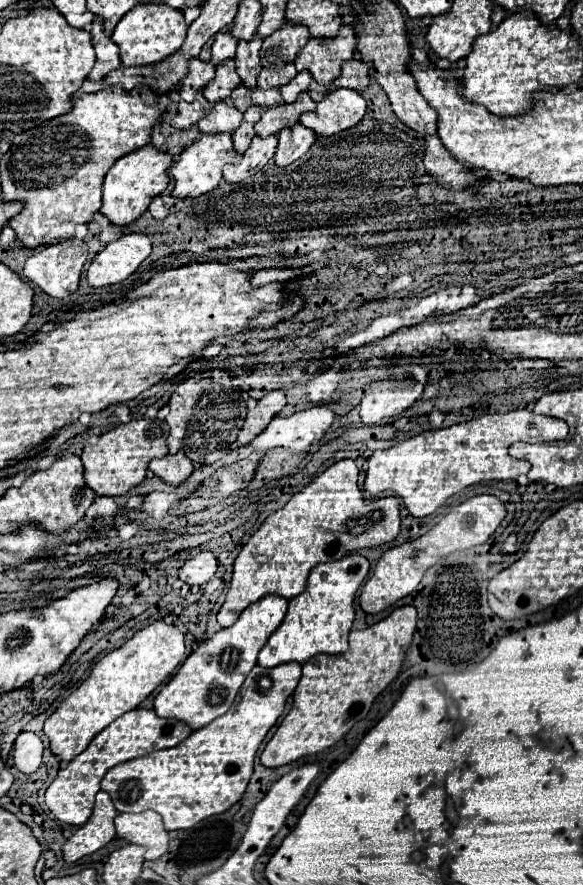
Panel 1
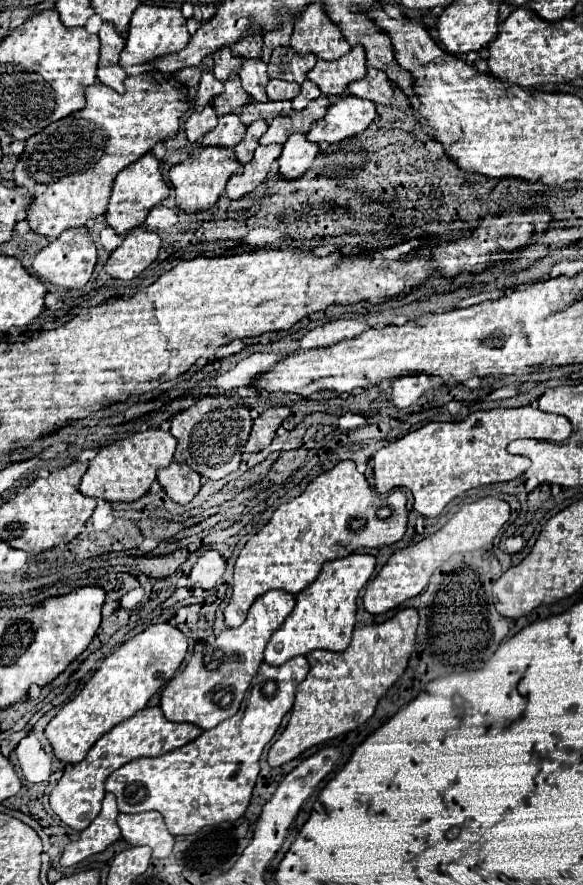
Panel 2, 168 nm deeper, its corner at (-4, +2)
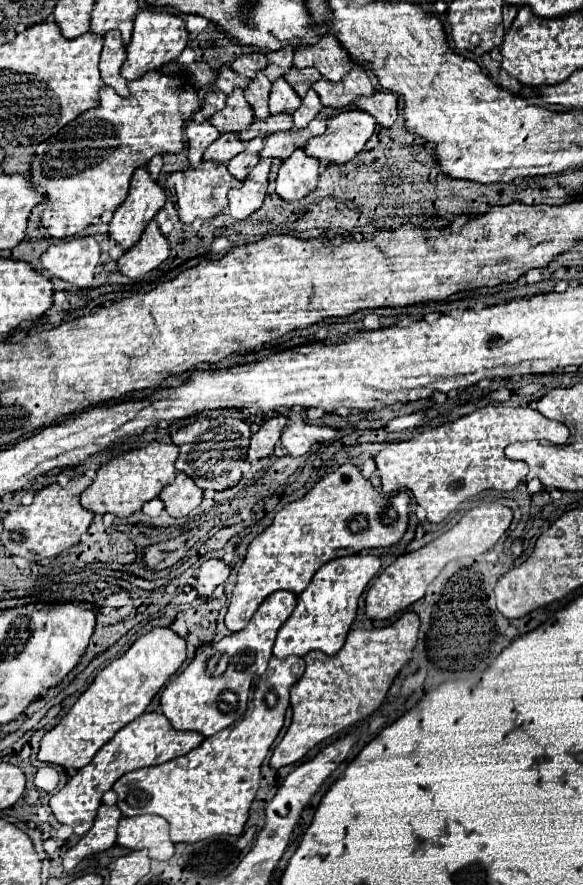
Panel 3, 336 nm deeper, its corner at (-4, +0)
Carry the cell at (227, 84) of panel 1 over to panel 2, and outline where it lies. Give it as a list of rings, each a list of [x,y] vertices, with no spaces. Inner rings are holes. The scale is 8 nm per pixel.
[[[230,75],[230,79],[224,83],[224,93],[218,95],[212,101],[212,107],[218,115],[226,115],[226,113],[238,113],[246,103],[250,103],[250,95],[242,89],[238,75]]]

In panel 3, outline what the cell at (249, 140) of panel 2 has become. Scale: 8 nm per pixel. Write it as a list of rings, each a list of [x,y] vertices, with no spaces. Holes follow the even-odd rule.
[[[254,137],[246,143],[246,149],[242,153],[238,153],[234,159],[228,161],[228,171],[236,177],[236,179],[244,179],[250,169],[260,161],[260,151],[264,145],[264,137]]]

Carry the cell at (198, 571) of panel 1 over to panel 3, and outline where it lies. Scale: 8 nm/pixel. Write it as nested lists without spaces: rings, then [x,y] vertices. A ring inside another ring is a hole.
[[[208,559],[198,569],[196,591],[200,597],[210,597],[218,585],[222,585],[230,575],[230,567],[222,559]]]

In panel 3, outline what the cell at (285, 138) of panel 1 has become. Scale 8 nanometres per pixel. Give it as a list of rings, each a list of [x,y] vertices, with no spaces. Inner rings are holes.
[[[296,149],[280,165],[276,177],[276,193],[286,201],[298,201],[316,187],[316,179],[318,179],[318,159],[308,157],[304,149]]]

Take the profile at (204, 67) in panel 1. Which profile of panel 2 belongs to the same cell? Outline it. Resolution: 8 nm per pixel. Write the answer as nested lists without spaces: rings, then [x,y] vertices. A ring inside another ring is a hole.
[[[204,71],[200,87],[198,87],[198,93],[196,93],[196,105],[198,107],[206,107],[222,91],[224,91],[224,83],[220,83],[210,71]]]

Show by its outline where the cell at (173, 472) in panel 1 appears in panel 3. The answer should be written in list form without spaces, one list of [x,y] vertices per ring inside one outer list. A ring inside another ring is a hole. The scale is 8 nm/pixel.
[[[176,473],[176,479],[162,489],[160,499],[172,517],[184,517],[200,505],[202,489],[198,489],[190,477]]]

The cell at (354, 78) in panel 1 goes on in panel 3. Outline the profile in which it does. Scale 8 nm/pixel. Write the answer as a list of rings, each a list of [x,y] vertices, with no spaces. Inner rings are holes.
[[[374,91],[372,95],[362,95],[354,101],[354,105],[370,115],[374,115],[374,119],[384,125],[390,127],[396,121],[396,105],[398,105],[398,95],[394,93],[382,93],[382,91]]]

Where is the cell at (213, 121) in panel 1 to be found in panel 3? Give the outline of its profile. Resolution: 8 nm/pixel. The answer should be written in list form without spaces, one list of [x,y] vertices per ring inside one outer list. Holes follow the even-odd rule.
[[[222,133],[222,135],[204,151],[204,159],[216,161],[216,163],[226,163],[226,161],[230,161],[232,157],[236,157],[244,147],[246,147],[246,143],[238,137],[238,133]]]

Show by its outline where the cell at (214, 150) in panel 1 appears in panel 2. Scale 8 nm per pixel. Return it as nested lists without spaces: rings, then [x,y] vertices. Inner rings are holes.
[[[202,147],[196,157],[188,157],[186,163],[174,165],[168,171],[170,183],[176,195],[176,207],[184,213],[198,213],[210,209],[224,193],[226,181],[232,175],[242,173],[242,165],[236,161],[234,149],[220,149],[220,147]]]

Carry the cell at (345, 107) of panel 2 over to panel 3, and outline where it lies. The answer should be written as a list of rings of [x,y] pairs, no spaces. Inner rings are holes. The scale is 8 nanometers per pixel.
[[[360,109],[340,111],[328,119],[324,135],[308,141],[304,151],[328,163],[346,163],[360,153],[376,127],[374,117]]]

